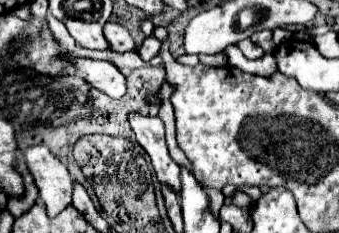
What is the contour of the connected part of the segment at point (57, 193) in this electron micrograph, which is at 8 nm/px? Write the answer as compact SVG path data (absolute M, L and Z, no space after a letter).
M43 144L25 148L25 162L39 190L39 200L47 208L47 214L57 216L65 206L71 204L73 180L69 170Z

